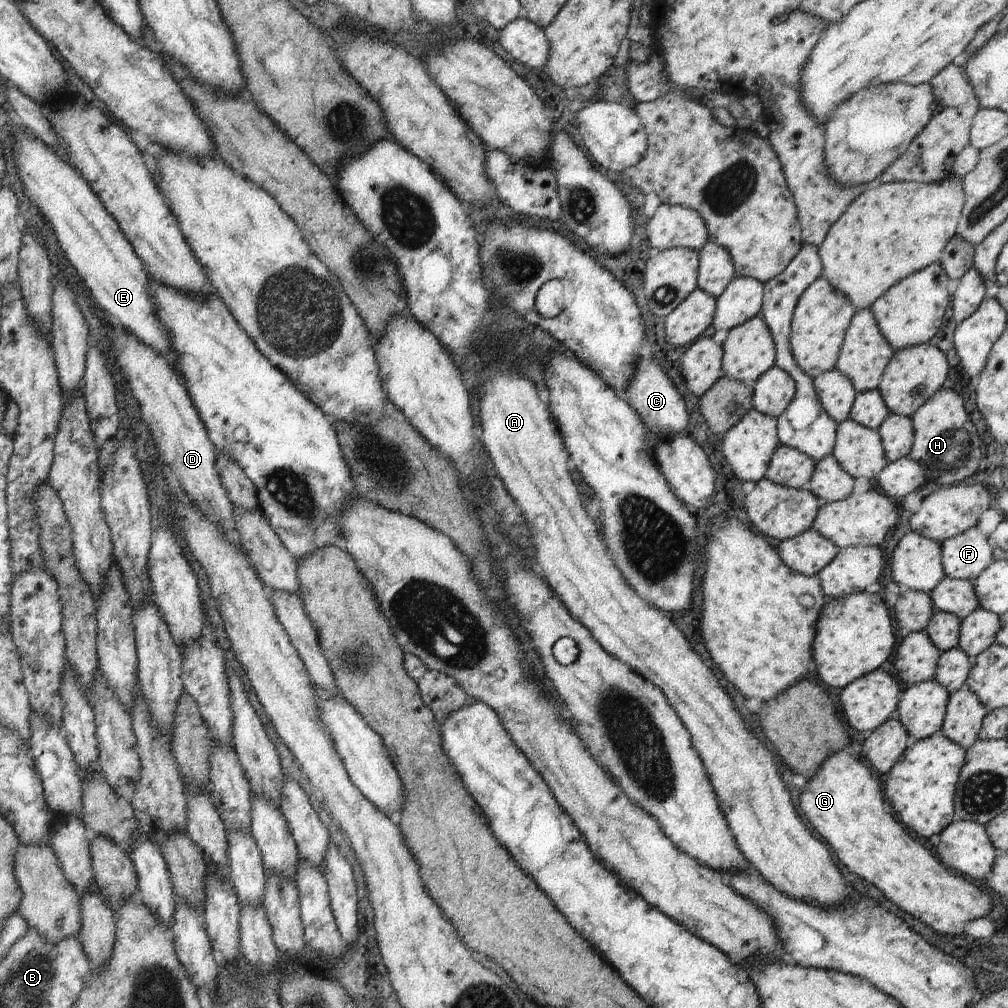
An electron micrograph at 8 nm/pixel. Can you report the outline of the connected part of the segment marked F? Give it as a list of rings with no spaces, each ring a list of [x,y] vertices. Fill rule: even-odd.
[[[976,527],[941,543],[944,574],[951,579],[973,580],[993,563],[994,545]]]

